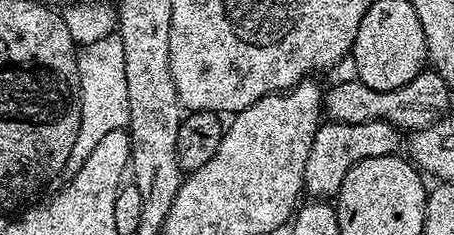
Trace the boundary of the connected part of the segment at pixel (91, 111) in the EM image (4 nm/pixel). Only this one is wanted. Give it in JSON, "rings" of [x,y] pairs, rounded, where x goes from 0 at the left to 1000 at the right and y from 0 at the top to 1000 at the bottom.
{"rings":[[[258,140],[220,157],[220,174],[187,187],[172,226],[176,396],[176,566],[167,566],[167,617],[145,689],[145,728],[161,736],[203,668],[203,634],[229,583],[229,566],[284,545],[282,323],[273,311],[273,174]]]}

